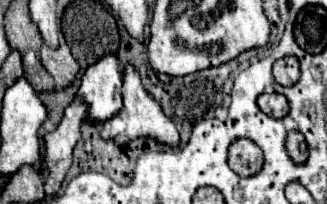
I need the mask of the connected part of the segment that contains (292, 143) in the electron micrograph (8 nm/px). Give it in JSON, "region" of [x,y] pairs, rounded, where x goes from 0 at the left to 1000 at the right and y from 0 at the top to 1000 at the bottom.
{"region":[[[881,647],[881,676],[875,676],[875,725],[881,725],[881,755],[899,794],[936,794],[942,775],[942,725],[936,725],[936,686],[917,647]]]}

